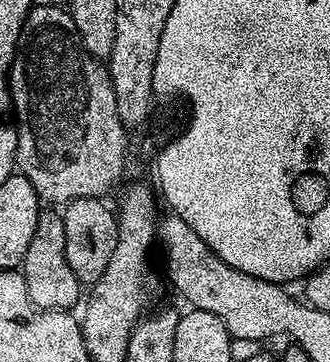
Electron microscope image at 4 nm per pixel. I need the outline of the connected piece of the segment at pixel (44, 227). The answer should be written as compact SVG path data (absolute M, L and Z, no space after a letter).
M45 208L38 215L38 227L34 227L34 239L30 239L30 247L26 247L22 266L26 279L26 291L30 291L30 299L36 304L37 309L72 311L75 310L76 304L77 306L81 304L82 283L76 278L74 271L70 271L70 263L66 263L65 251L64 218L55 208Z

